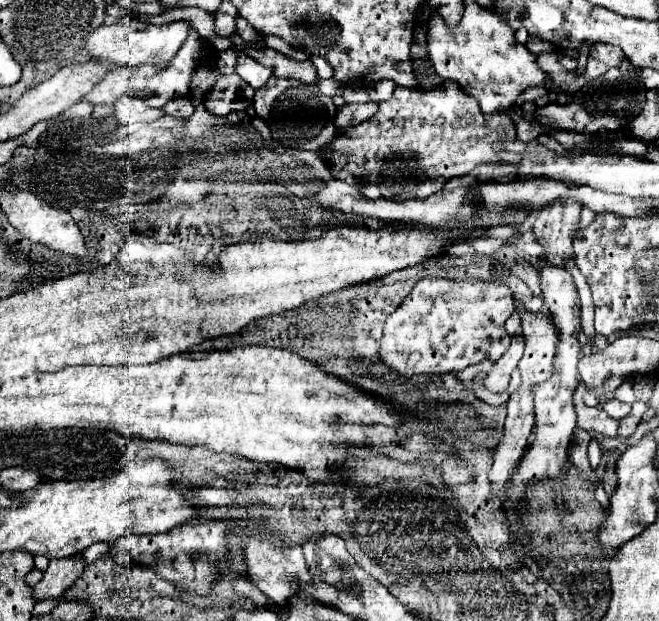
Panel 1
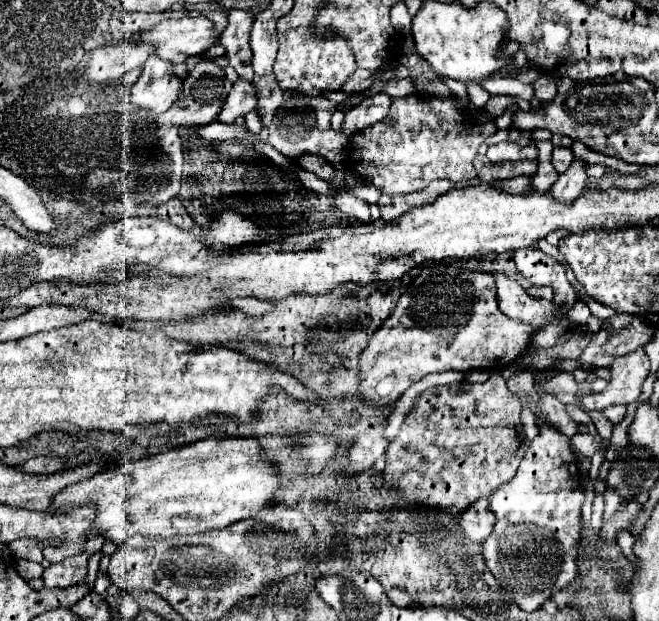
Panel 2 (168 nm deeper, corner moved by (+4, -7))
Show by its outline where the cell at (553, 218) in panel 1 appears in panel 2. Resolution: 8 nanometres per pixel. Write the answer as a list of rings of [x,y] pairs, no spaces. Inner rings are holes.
[[[574,158],[572,164],[568,166],[568,170],[564,174],[558,176],[558,180],[552,184],[552,196],[558,202],[566,202],[570,204],[572,200],[576,200],[578,194],[582,194],[580,190],[586,186],[586,160]]]

